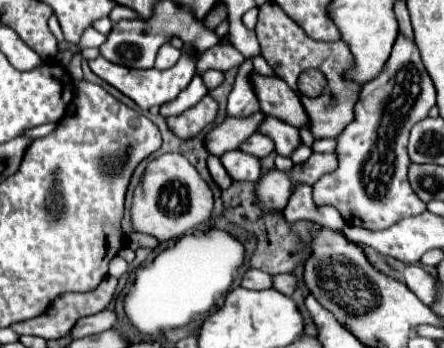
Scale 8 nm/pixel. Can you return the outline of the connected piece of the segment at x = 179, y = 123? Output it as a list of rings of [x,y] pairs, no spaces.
[[[206,95],[192,109],[176,117],[168,117],[166,123],[176,137],[188,141],[188,139],[194,139],[206,125],[210,125],[216,119],[216,115],[218,115],[218,101]]]

